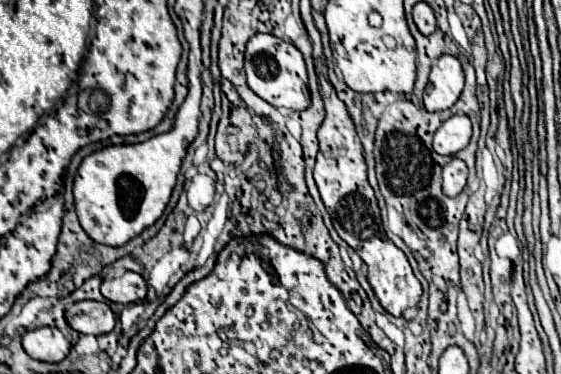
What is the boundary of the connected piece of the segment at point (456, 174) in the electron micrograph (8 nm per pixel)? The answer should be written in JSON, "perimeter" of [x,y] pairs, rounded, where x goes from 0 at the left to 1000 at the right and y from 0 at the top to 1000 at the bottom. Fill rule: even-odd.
{"perimeter":[[[806,422],[806,433],[799,433],[791,444],[791,465],[788,465],[788,476],[791,476],[791,487],[788,487],[791,519],[802,524],[802,529],[816,524],[831,497],[831,471],[834,471],[831,439],[824,428],[816,428],[816,422]]]}

